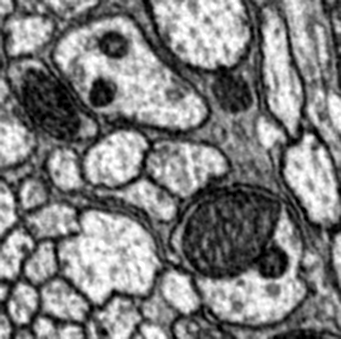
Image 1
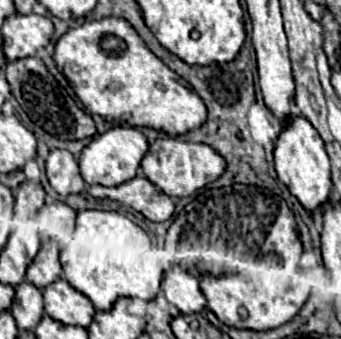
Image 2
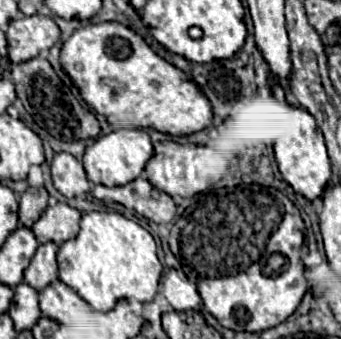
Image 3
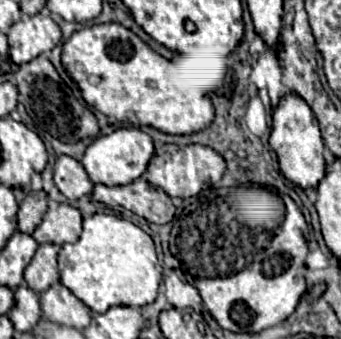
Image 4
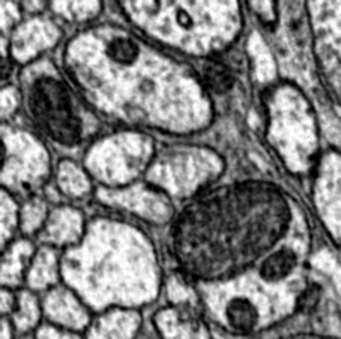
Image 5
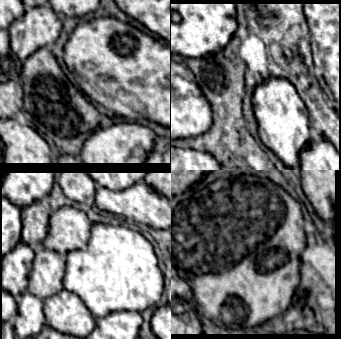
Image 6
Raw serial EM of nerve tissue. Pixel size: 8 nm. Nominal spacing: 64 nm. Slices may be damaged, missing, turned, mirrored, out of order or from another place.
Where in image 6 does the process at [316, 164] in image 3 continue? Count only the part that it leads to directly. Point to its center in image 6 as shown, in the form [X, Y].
[283, 118]

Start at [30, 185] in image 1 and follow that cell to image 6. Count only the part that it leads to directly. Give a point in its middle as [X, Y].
[35, 218]

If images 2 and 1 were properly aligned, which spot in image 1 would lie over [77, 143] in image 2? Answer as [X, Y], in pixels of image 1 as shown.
[80, 144]

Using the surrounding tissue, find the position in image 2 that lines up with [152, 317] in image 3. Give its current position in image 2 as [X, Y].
[155, 318]

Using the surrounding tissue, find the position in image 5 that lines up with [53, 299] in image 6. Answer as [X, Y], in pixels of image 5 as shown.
[51, 296]

